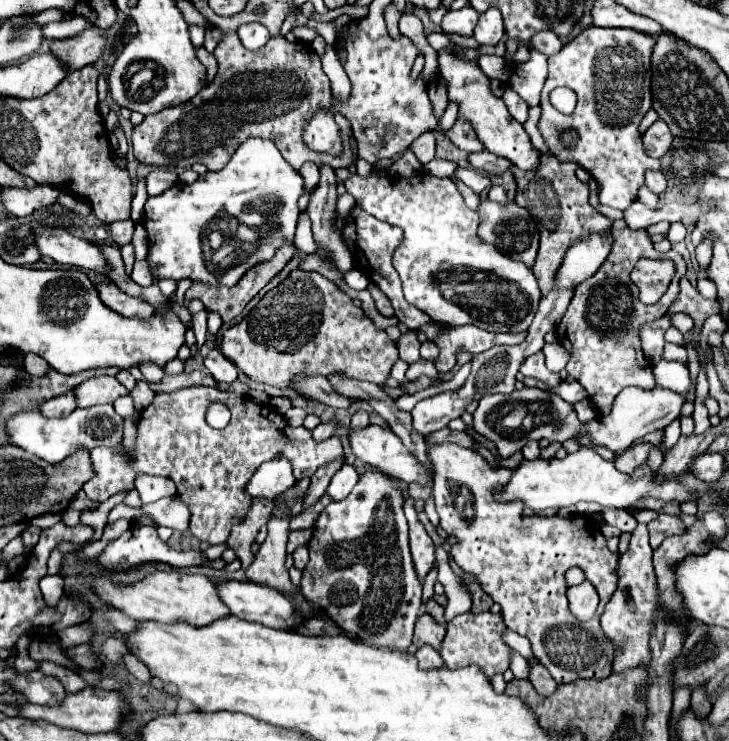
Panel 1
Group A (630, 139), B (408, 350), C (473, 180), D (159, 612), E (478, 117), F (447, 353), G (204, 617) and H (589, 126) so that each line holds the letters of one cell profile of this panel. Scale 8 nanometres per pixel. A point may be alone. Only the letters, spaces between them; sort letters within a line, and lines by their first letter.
A H
B
C
D G
E
F

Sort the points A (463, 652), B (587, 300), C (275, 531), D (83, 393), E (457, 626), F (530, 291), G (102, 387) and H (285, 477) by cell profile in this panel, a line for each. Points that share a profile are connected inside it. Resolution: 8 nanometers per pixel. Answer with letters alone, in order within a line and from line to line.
A E
B
C
D G
F
H

